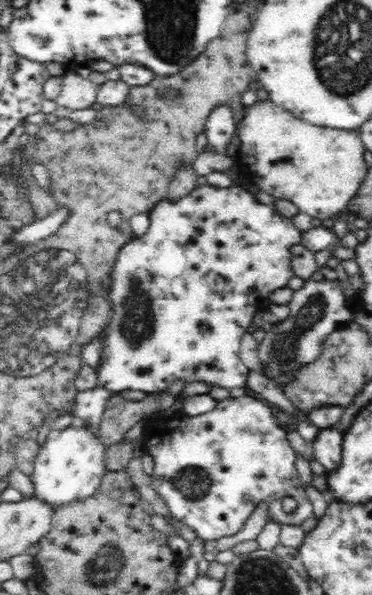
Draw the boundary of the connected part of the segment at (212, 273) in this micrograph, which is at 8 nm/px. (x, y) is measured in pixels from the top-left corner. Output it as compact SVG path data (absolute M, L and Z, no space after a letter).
M211 185L198 186L188 197L184 197L178 203L160 201L156 209L149 214L149 225L142 237L134 238L123 249L120 249L119 261L115 270L115 283L111 290L111 301L115 305L115 319L107 325L108 337L102 353L101 367L98 374L98 385L114 390L116 393L123 389L137 389L148 391L150 394L166 389L172 381L182 383L208 383L210 386L224 387L224 389L236 389L246 387L249 367L240 358L242 337L257 323L254 311L258 305L244 305L246 293L252 293L260 287L270 287L270 291L276 291L284 285L288 285L291 278L297 276L295 266L292 264L291 248L300 244L302 232L292 223L292 219L278 213L272 206L259 202L255 195L244 187L214 188Z

